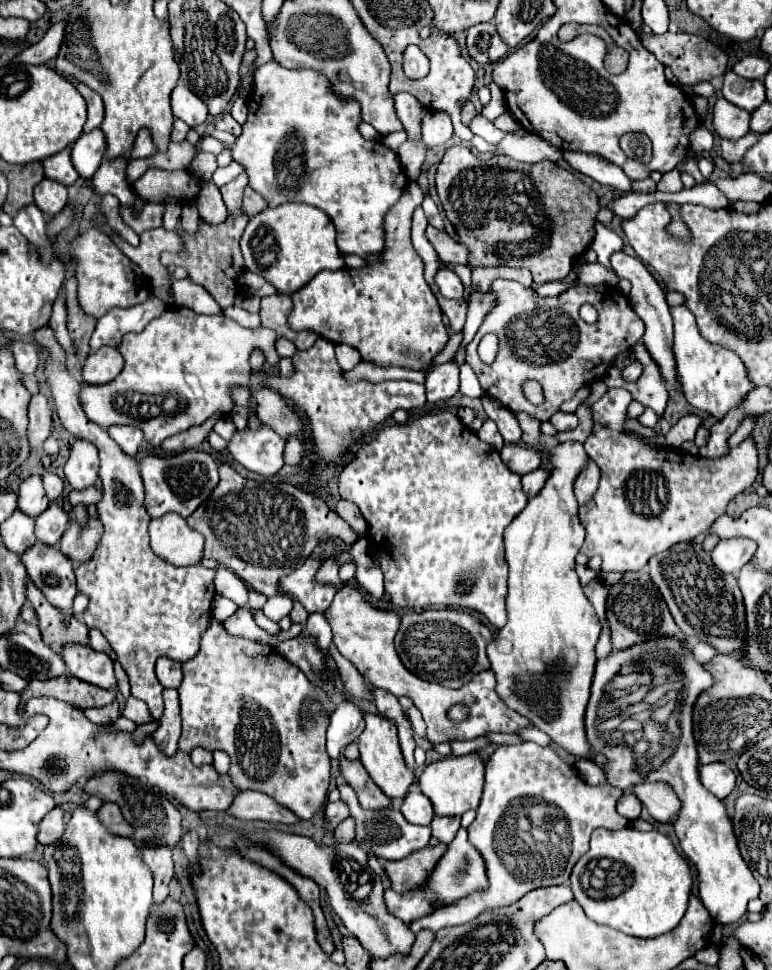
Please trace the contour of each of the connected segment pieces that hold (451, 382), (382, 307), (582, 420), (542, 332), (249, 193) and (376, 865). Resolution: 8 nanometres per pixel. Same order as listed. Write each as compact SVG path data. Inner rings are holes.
M454 361L432 367L426 377L428 403L452 399L459 391L459 372L459 366Z
M412 181L402 193L398 205L394 205L386 213L386 247L382 251L382 259L376 255L368 257L368 265L362 269L340 269L340 271L320 271L310 279L302 289L292 293L292 311L288 317L288 325L292 331L314 331L320 337L326 337L334 343L346 343L356 347L364 361L372 361L378 365L398 365L410 369L428 369L432 357L444 349L448 341L448 331L442 321L442 311L438 299L434 297L430 285L424 279L424 265L418 253L410 243L410 221L414 209L422 203L424 195L420 187Z
M582 405L582 409L580 407L576 409L576 415L578 415L578 427L576 429L554 435L560 443L562 441L568 441L568 439L574 439L574 441L584 443L586 437L590 435L590 431L592 431L592 409L588 405Z
M494 281L494 285L490 287L490 293L496 295L496 305L494 309L484 317L476 337L468 343L466 347L466 363L474 369L474 373L480 379L480 385L484 389L486 395L498 399L502 405L506 405L508 409L514 411L526 411L530 417L536 417L540 421L548 421L550 415L554 415L562 403L570 401L574 397L574 393L582 387L592 383L594 379L602 379L606 375L606 371L612 367L614 357L620 351L630 349L632 345L636 345L640 341L640 337L644 335L644 323L642 319L634 313L634 309L630 309L630 301L624 297L624 293L616 287L572 287L566 293L558 295L558 297L540 297L534 289L526 289L522 285L518 285L516 281ZM584 303L592 303L594 307L600 307L600 319L594 325L588 325L580 319L578 309ZM486 333L494 333L498 335L498 355L494 359L492 365L486 365L480 361L476 347L478 341L486 335ZM526 381L538 381L544 393L544 403L534 405L526 399L524 395L524 383Z
M246 187L246 191L244 191L244 203L242 203L242 209L252 217L254 213L260 213L262 209L266 209L268 205L266 205L266 201L264 201L264 197L260 195L260 193L254 193L254 189L250 189L250 187Z
M368 854L368 864L370 868L382 879L382 885L384 885L384 889L390 889L390 881L386 881L386 873L384 872L382 863L378 858Z

